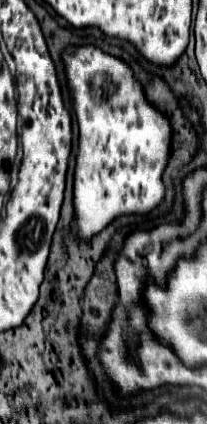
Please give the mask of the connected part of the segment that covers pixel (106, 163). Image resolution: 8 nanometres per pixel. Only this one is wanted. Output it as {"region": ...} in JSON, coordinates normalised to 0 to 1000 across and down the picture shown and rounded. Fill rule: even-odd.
{"region":[[[459,108],[333,113],[304,137],[382,288],[382,363],[362,392],[372,519],[353,524],[353,542],[391,566],[430,571],[546,514],[585,505],[700,505],[787,472],[797,439],[778,429],[778,410],[816,368],[826,288],[787,264],[768,264],[749,250],[729,250],[700,236],[681,198],[643,184],[633,160],[575,137],[507,127]]]}

